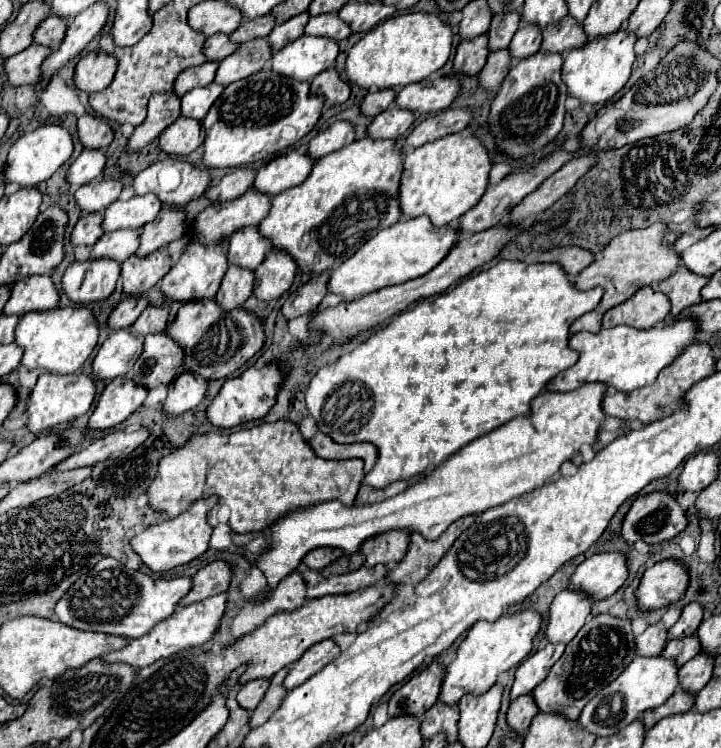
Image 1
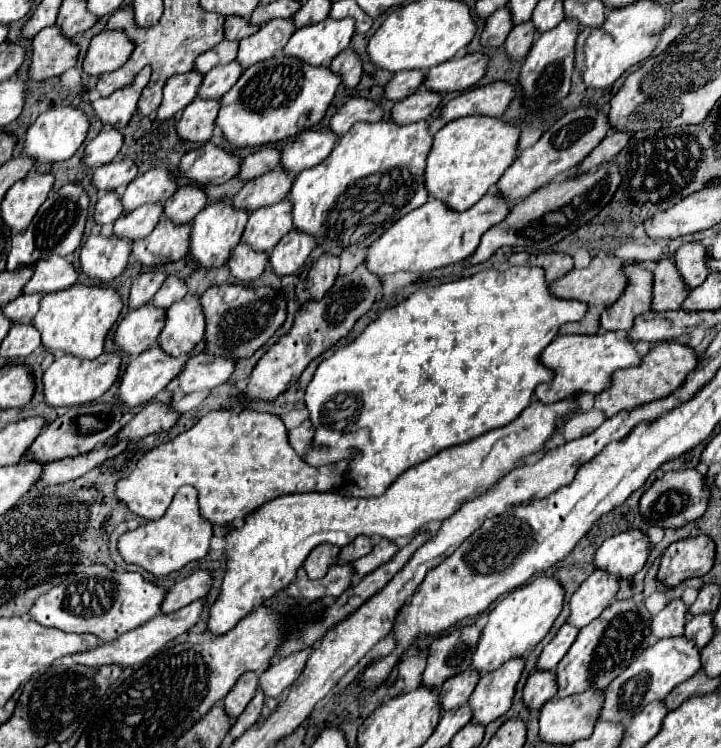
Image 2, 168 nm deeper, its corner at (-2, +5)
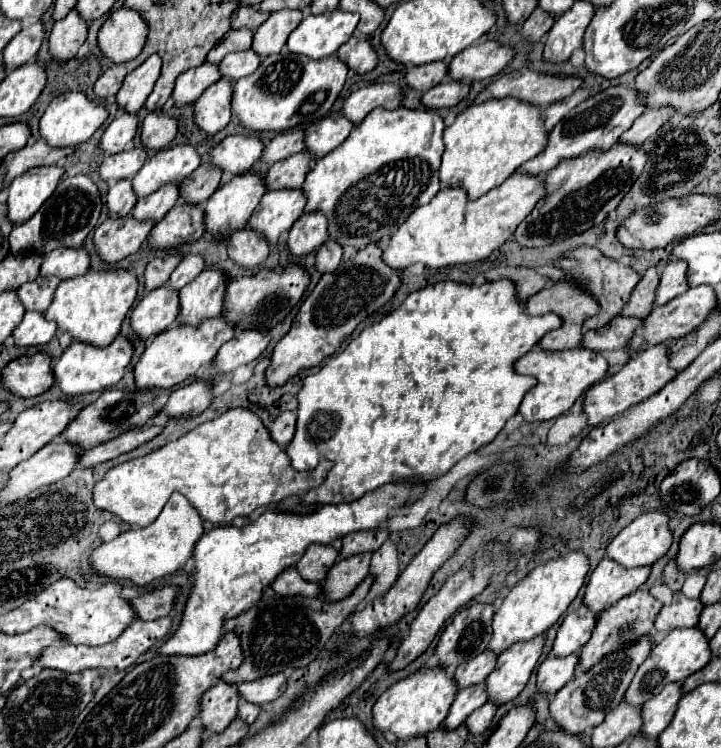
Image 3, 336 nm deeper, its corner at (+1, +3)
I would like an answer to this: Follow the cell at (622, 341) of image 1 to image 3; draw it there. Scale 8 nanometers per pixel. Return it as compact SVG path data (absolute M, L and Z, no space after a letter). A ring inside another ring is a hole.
M536 345L520 361L516 361L514 367L522 375L538 377L538 385L524 395L524 401L520 405L520 413L524 415L526 421L532 423L532 421L554 419L554 417L560 417L562 413L566 413L574 405L574 401L590 385L594 385L606 377L610 365L602 353L592 351L588 347L576 347L576 349L564 349L564 351L546 351L546 349Z

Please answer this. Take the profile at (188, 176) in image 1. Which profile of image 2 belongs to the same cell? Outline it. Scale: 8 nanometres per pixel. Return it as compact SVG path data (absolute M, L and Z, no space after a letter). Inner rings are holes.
M207 141L199 149L185 153L179 165L179 173L187 175L187 179L195 185L221 185L233 179L239 173L239 167L241 157L237 153L229 153L223 147Z

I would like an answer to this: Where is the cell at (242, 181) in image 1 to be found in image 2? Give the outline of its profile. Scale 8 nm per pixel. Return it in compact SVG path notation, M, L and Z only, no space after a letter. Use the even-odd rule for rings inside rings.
M261 147L257 153L243 159L241 173L237 177L255 179L267 171L273 171L275 167L279 167L279 155L281 151L275 147Z

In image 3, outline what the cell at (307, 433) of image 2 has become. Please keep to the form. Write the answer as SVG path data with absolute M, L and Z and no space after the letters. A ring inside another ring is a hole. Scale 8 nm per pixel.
M286 411L282 413L274 425L270 427L270 433L272 433L272 439L280 445L280 447L286 447L292 439L294 439L294 433L296 433L296 415L292 411Z

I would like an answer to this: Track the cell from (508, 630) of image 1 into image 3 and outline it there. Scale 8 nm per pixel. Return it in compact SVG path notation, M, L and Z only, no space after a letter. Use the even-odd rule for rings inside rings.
M568 553L564 557L536 565L506 595L500 609L494 613L494 619L492 619L494 631L492 631L492 639L488 643L488 649L498 655L504 649L508 649L508 645L514 645L518 641L530 641L536 635L542 635L546 629L550 629L560 619L560 615L568 609L572 599L576 597L578 589L584 583L588 569L590 569L588 559L582 553Z

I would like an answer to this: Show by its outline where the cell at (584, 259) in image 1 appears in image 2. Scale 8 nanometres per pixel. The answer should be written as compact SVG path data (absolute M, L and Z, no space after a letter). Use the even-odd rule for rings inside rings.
M539 253L537 257L529 259L529 265L541 267L545 271L547 283L553 283L555 279L563 277L573 269L573 259L563 253Z

